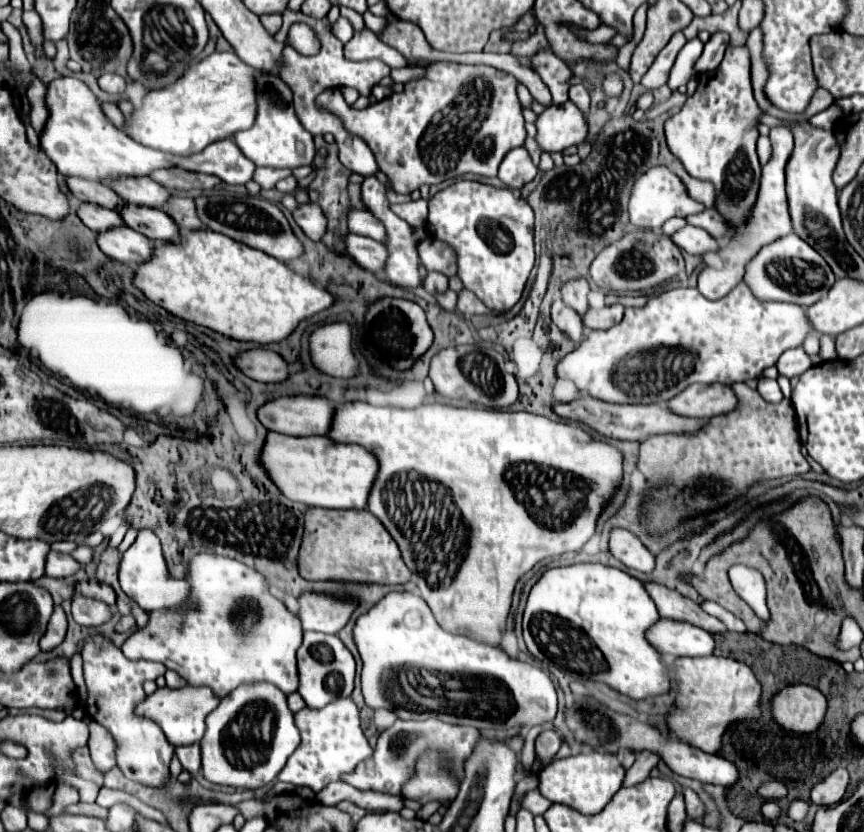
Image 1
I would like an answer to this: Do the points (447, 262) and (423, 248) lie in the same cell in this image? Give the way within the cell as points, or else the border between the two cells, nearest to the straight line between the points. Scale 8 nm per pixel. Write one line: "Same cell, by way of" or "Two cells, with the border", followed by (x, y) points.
Same cell, by way of (426, 251)

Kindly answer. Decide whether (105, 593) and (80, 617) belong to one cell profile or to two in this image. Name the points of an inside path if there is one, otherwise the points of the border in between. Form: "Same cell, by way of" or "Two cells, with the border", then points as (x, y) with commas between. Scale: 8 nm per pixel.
Two cells, with the border (76, 591), (92, 599), (102, 601), (102, 603), (113, 609)

